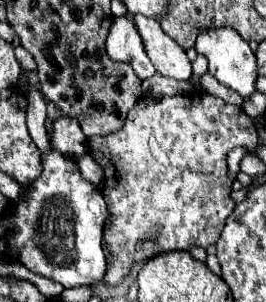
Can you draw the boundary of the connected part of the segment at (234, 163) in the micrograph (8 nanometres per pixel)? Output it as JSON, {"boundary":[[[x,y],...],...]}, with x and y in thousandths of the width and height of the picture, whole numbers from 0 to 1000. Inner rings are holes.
{"boundary":[[[910,487],[883,490],[880,497],[868,497],[857,507],[857,523],[853,523],[857,556],[861,556],[857,579],[876,596],[887,593],[887,579],[895,576],[895,570],[902,570],[898,543],[902,543],[910,523],[929,507],[932,507],[929,497]]]}

